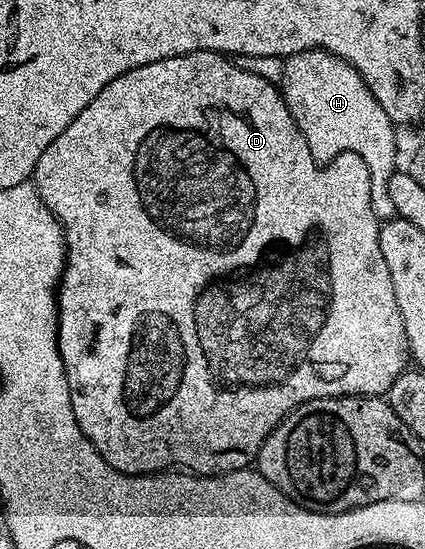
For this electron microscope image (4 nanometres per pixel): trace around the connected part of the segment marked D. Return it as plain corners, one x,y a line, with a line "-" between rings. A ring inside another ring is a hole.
190,52
173,58
165,58
161,62
149,62
145,66
137,66
109,82
97,98
53,142
49,142
45,154
37,158
33,183
37,194
41,194
41,202
49,206
49,210
63,228
65,245
65,263
61,283
57,289
59,301
59,353
65,366
65,374
69,382
69,398
71,409
77,418
77,426
89,438
91,447
99,451
99,456
109,466
119,472
128,472
131,476
142,476
160,470
186,470
196,476
221,476
224,472
235,472
256,463
265,438
284,420
299,404
317,398
330,396
378,396
382,397
393,386
393,382
409,368
409,353
405,326
401,322
401,310
397,310
397,297
393,294
393,278
389,278
389,266
385,266
385,258
381,258
381,242
379,241
380,221
373,214
371,205
371,175
369,166
357,154
342,152
337,154
325,165
319,165
309,154
309,142
301,134
297,122
293,122
293,114
289,114
287,103
283,101
282,91
275,88
263,76
250,72
247,68
238,68
234,59
221,52

